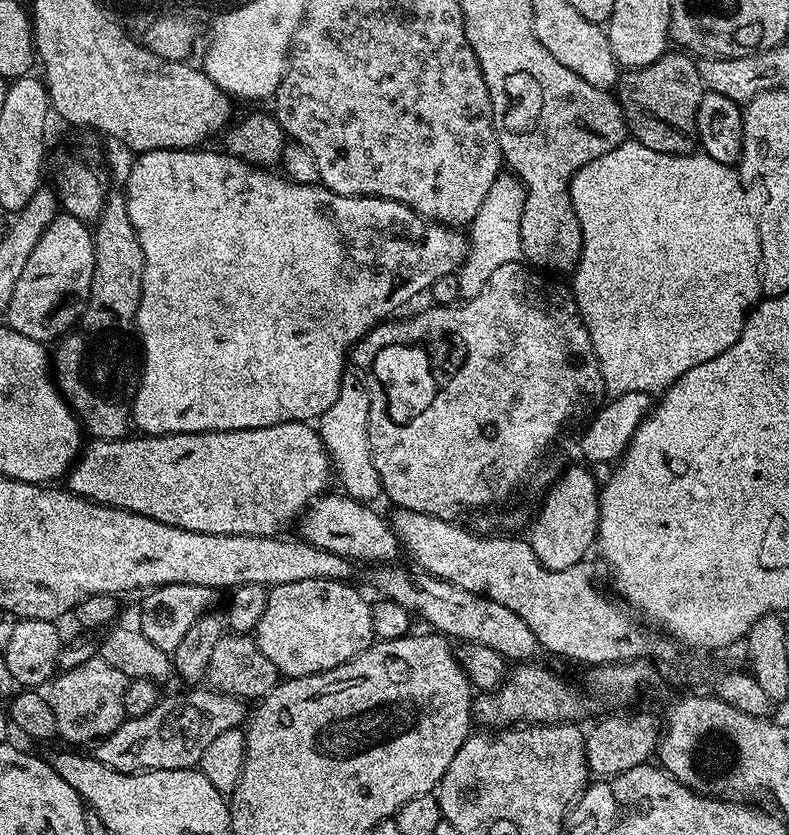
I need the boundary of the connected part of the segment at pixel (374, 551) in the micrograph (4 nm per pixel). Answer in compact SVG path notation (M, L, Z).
M321 494L301 513L298 521L299 539L308 544L318 546L322 550L330 550L330 554L347 556L353 562L359 560L380 560L376 562L392 562L396 555L401 555L400 540L394 534L387 519L384 520L372 506L345 494L328 496Z

